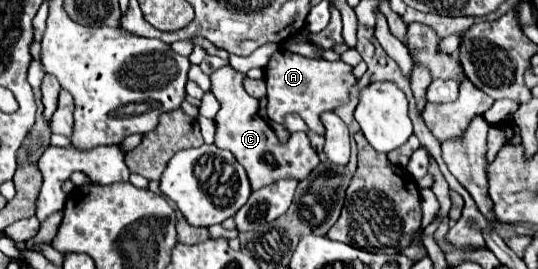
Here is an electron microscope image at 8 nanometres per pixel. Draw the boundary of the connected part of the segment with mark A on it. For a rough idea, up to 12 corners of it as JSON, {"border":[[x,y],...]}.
{"border":[[276,50],[264,68],[268,118],[320,114],[348,102],[352,66]]}

